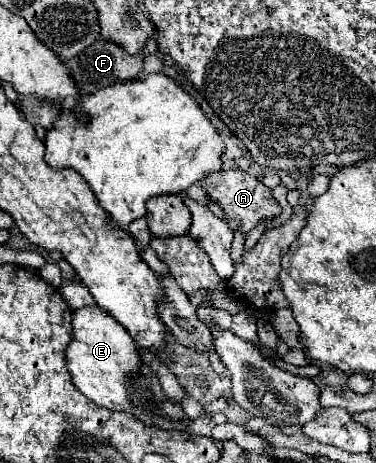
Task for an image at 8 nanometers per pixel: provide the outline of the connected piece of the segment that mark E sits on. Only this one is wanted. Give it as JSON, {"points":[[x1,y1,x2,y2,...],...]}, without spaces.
{"points":[[83,306,73,312,73,342,67,344,65,358,71,382,95,404,109,410,135,412,139,404,133,404,129,374,139,370,139,354,135,352,133,338,127,330,111,318,111,314,99,310,97,306]]}

